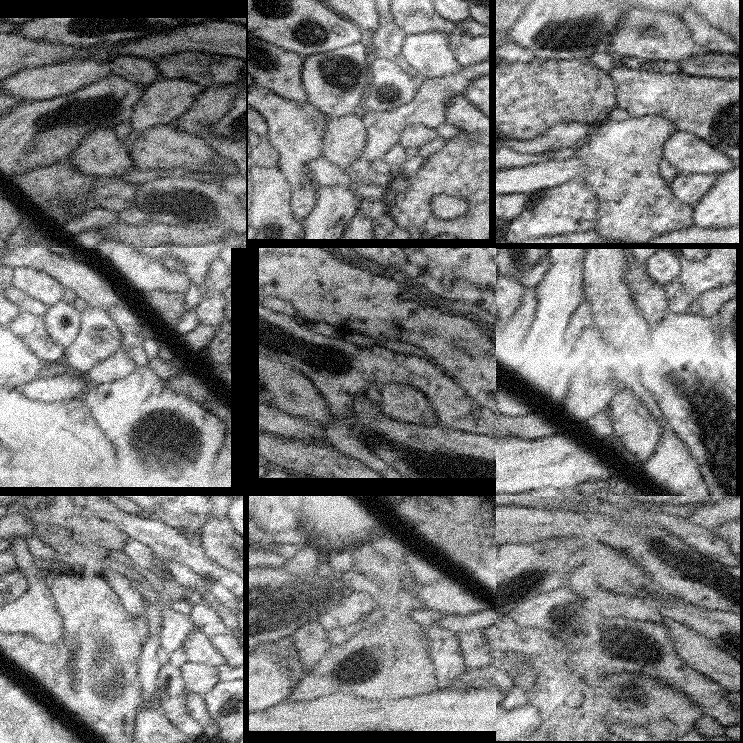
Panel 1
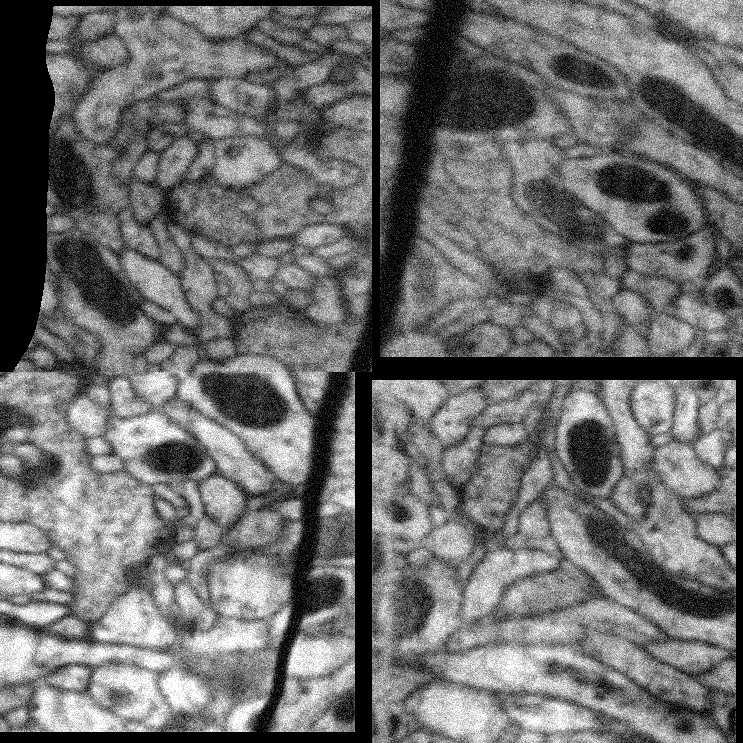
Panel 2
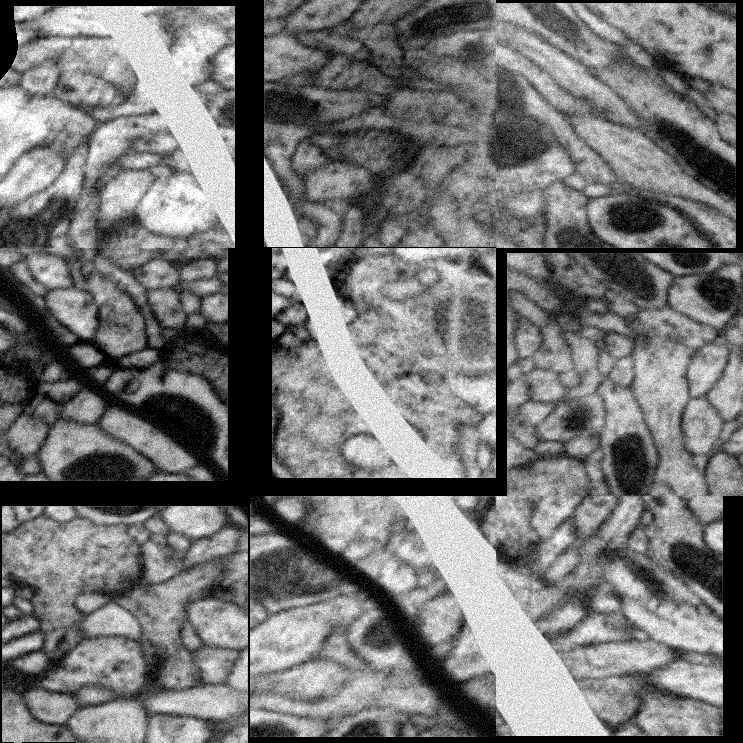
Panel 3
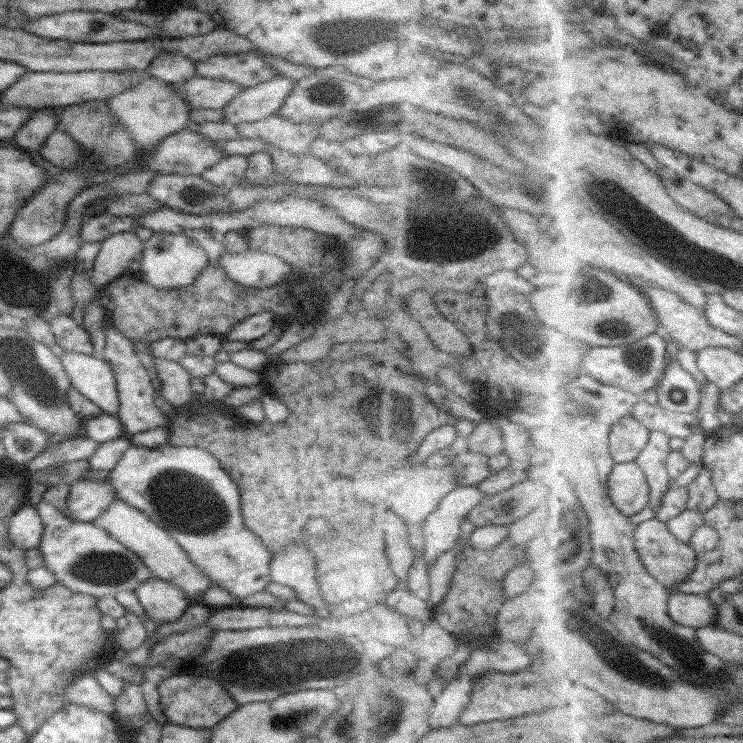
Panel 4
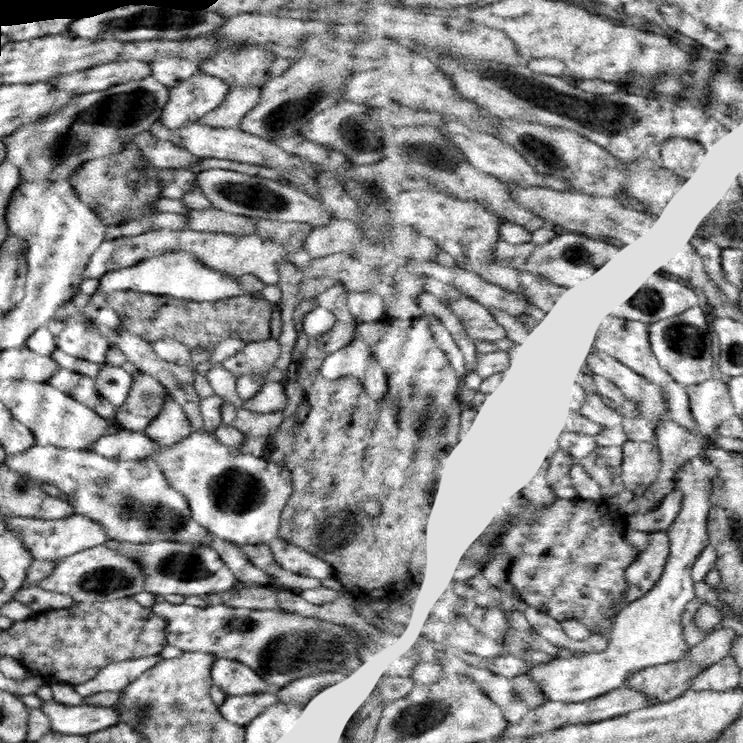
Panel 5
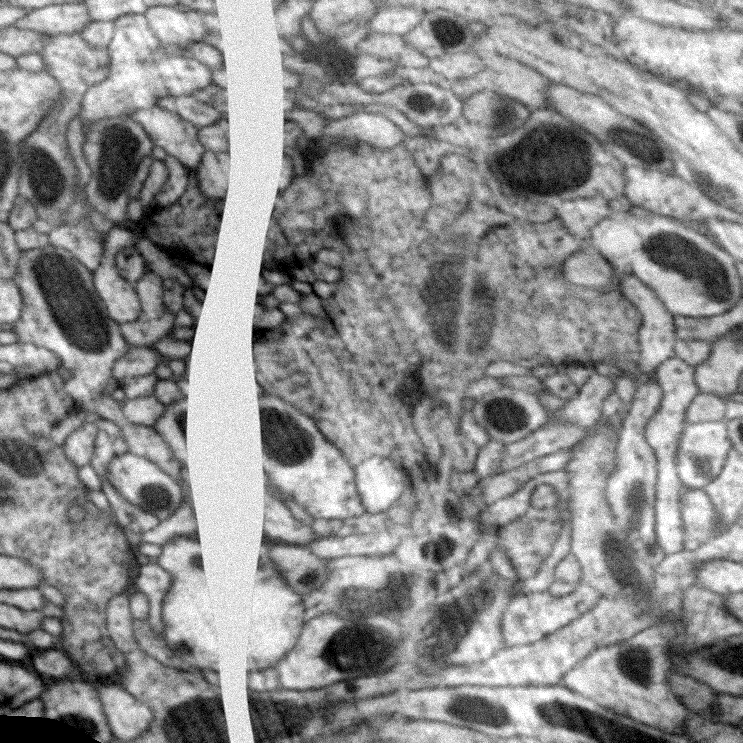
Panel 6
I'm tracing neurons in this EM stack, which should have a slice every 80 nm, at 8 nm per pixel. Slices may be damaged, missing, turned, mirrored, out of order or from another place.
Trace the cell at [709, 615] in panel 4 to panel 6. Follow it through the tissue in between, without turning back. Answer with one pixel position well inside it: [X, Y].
[723, 577]

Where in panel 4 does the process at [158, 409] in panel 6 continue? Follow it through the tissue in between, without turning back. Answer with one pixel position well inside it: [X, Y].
[86, 500]

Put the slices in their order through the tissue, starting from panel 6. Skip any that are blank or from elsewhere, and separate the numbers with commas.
6, 2, 4, 3, 1, 5

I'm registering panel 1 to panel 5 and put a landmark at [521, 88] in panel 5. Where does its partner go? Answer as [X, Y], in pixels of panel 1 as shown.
[731, 590]

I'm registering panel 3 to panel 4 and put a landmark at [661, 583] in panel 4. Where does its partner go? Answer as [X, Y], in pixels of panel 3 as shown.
[696, 506]

